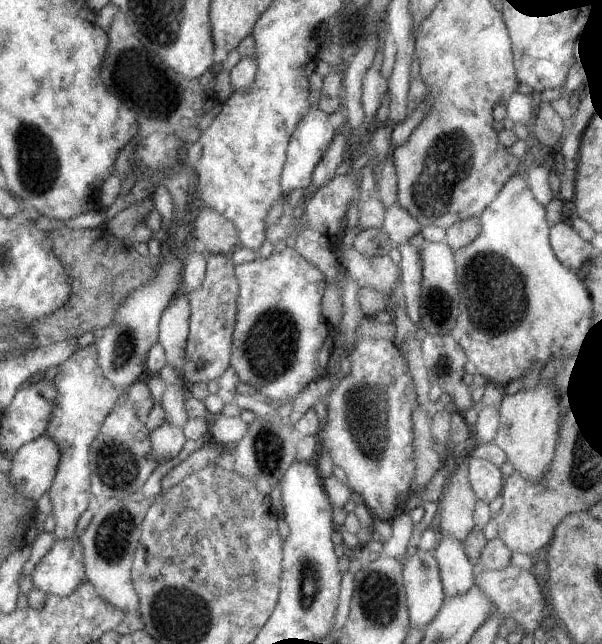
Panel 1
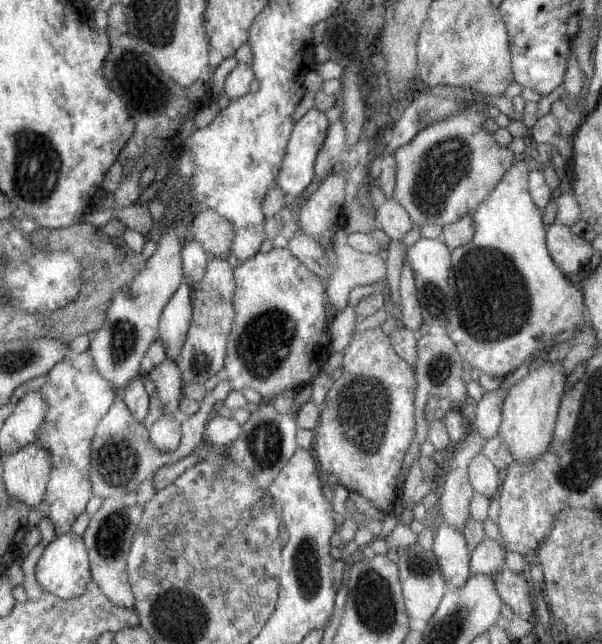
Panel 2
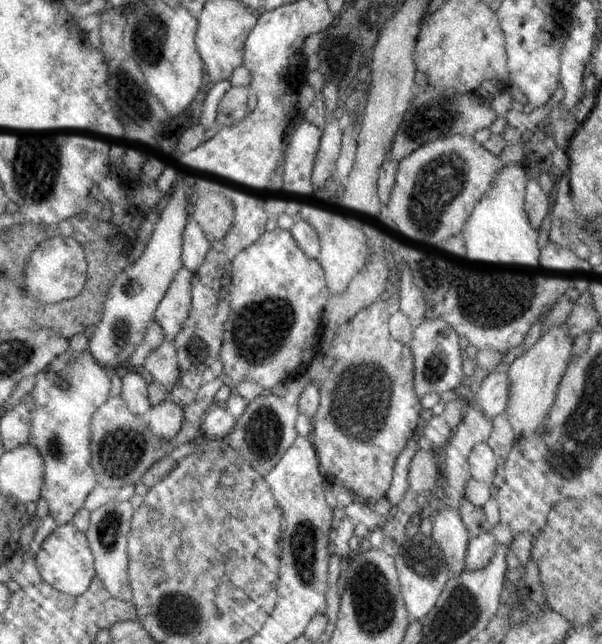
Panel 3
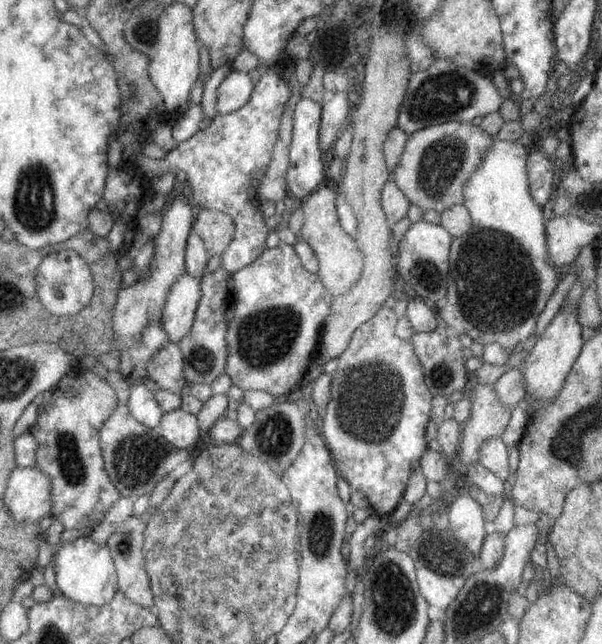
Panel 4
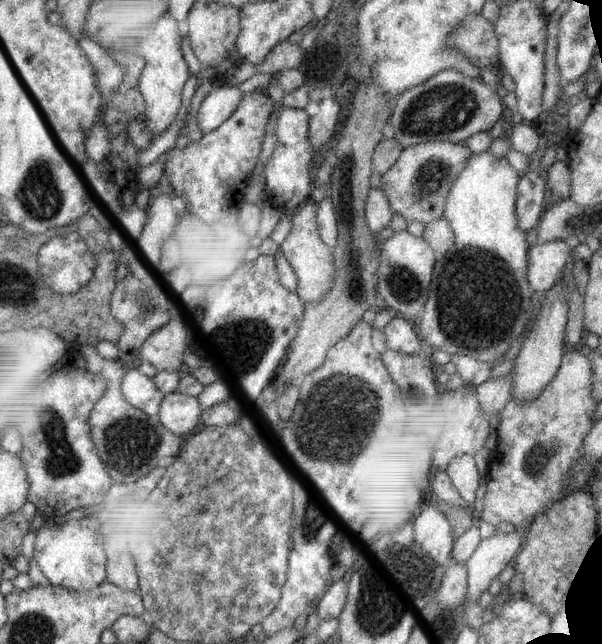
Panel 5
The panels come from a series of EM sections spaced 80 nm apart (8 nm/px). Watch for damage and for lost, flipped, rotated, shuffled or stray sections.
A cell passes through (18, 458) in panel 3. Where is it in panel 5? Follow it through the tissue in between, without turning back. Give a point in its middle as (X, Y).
(7, 485)

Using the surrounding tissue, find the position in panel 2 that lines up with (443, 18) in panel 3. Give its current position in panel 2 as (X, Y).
(444, 13)

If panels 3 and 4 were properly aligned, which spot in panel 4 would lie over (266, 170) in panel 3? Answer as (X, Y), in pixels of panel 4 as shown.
(272, 149)

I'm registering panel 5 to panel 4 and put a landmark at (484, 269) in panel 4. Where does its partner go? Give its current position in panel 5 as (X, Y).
(468, 286)

